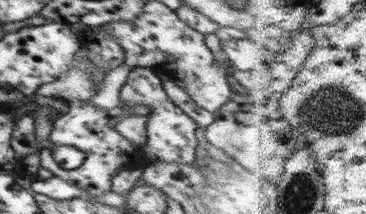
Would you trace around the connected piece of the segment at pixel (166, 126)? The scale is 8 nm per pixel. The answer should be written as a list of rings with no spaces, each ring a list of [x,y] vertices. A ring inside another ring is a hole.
[[[135,67],[128,70],[124,80],[126,84],[118,92],[117,98],[125,103],[128,108],[136,104],[150,106],[149,114],[147,114],[147,140],[145,144],[145,157],[149,159],[149,164],[157,161],[195,163],[197,160],[195,156],[195,148],[197,148],[195,129],[197,124],[169,100],[159,74],[156,74],[152,68]]]

